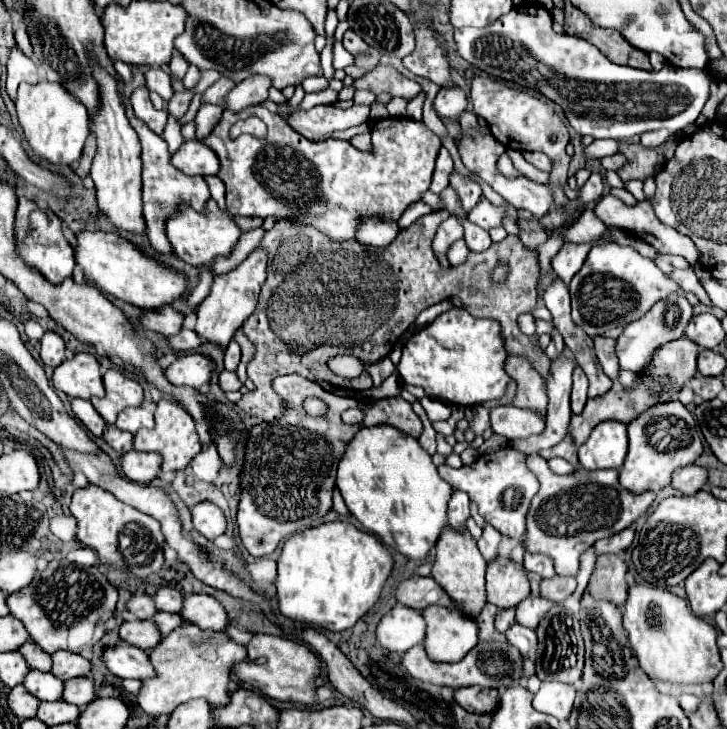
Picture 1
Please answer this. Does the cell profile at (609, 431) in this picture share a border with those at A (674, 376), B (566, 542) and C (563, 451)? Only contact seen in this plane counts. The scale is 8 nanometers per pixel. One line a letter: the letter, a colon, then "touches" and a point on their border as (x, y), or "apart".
A: touches (597, 424)
B: touches (598, 469)
C: touches (578, 457)

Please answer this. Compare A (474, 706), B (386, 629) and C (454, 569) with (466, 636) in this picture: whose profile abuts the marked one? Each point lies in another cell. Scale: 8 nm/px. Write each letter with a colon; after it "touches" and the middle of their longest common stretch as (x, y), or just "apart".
A: apart
B: touches (425, 626)
C: touches (465, 614)

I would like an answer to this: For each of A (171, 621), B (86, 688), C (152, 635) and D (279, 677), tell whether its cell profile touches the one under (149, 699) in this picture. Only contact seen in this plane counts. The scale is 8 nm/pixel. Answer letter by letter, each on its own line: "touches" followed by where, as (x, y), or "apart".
A: touches (172, 630)
B: apart
C: touches (155, 644)
D: touches (239, 661)

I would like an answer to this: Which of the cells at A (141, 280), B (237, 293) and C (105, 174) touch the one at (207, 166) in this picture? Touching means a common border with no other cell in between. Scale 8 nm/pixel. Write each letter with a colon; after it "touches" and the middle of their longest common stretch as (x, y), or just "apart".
A: apart
B: apart
C: apart

